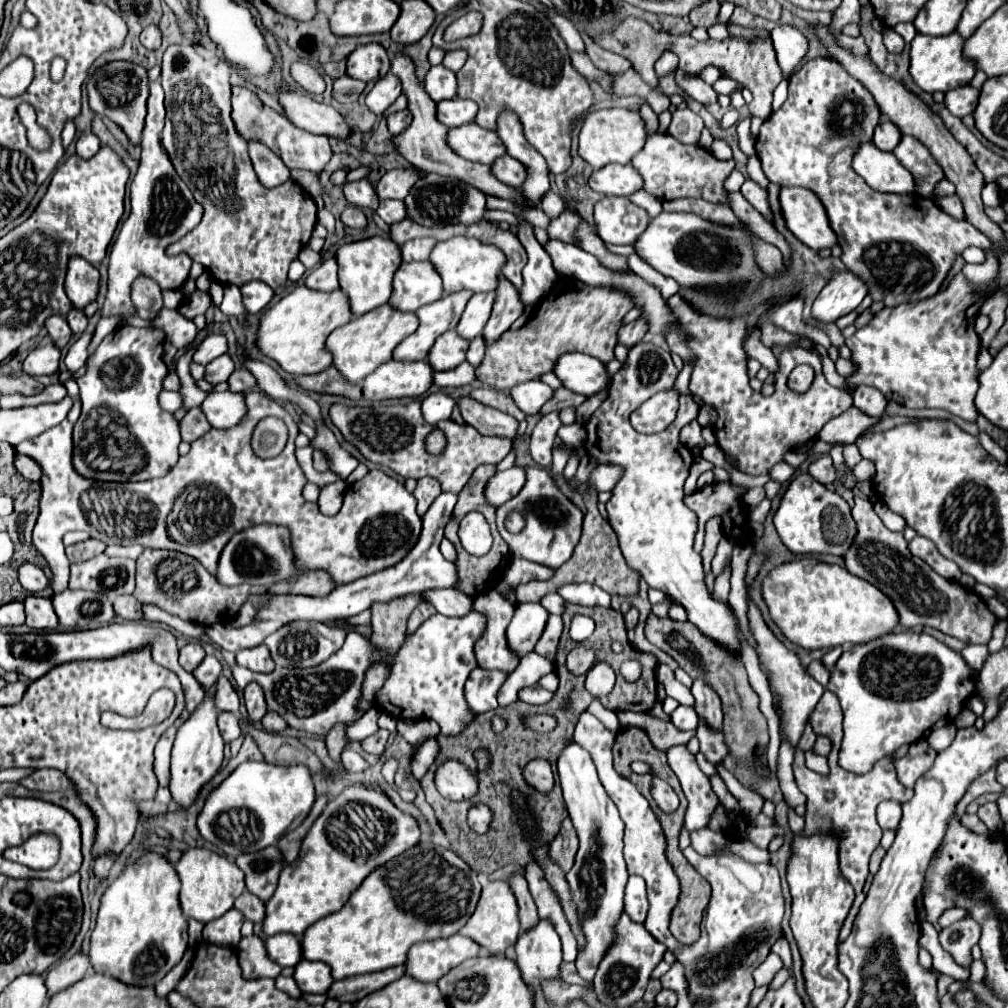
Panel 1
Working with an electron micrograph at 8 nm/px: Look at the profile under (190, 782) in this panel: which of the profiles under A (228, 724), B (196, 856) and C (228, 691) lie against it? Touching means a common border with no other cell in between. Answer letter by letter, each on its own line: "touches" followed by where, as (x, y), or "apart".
A: touches (219, 729)
B: apart
C: touches (214, 699)

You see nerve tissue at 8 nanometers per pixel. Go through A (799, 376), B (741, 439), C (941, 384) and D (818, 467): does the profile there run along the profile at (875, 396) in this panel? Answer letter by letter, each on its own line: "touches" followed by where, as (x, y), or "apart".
A: apart
B: touches (851, 398)
C: touches (874, 387)
D: apart

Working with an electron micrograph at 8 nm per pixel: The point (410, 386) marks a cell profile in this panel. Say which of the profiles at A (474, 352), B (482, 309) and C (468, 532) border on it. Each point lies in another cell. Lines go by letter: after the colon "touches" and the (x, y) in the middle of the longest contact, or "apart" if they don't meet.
A: apart
B: apart
C: apart

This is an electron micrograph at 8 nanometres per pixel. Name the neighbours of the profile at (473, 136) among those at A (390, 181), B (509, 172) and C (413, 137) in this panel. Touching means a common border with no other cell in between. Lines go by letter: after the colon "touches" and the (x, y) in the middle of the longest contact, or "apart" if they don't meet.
A: apart
B: touches (496, 158)
C: touches (460, 155)

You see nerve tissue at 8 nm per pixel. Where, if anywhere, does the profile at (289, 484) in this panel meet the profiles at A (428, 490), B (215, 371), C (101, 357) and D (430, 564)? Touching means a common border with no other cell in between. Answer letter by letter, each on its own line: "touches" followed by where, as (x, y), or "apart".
A: touches (416, 506)
B: apart
C: touches (110, 481)
D: touches (391, 565)

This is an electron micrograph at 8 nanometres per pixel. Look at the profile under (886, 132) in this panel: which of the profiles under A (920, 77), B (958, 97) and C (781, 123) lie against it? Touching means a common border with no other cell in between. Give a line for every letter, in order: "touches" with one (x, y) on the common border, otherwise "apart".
A: apart
B: apart
C: touches (875, 127)

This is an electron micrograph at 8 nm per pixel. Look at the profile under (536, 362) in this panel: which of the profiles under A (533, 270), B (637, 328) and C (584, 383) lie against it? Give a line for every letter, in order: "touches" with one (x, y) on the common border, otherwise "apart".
A: touches (551, 293)
B: touches (617, 333)
C: touches (578, 352)

